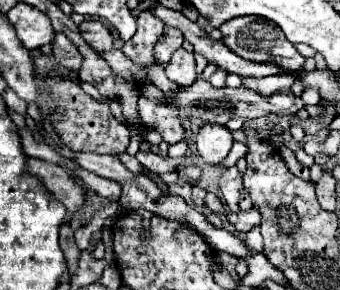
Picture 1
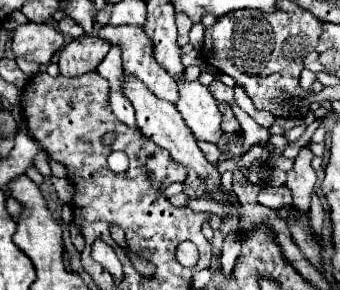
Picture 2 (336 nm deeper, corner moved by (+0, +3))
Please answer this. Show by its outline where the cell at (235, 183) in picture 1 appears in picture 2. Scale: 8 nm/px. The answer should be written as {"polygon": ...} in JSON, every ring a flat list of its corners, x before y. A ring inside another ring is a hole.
{"polygon":[[198,141,198,147,202,149,202,153,206,155,206,159,210,163,216,163,218,157,220,157,220,149,214,145,214,143,206,143,206,141]]}

